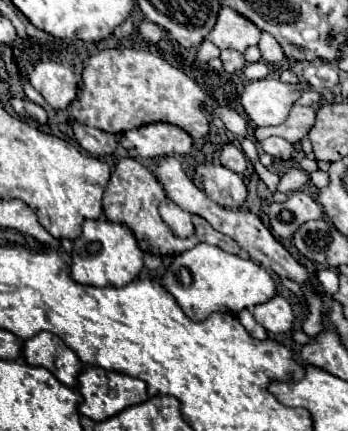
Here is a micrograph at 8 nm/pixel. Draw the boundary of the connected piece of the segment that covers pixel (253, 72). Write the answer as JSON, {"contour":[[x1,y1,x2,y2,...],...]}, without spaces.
{"contour":[[263,62,250,63,244,68,244,73,249,80,258,80,268,75,269,69]]}

